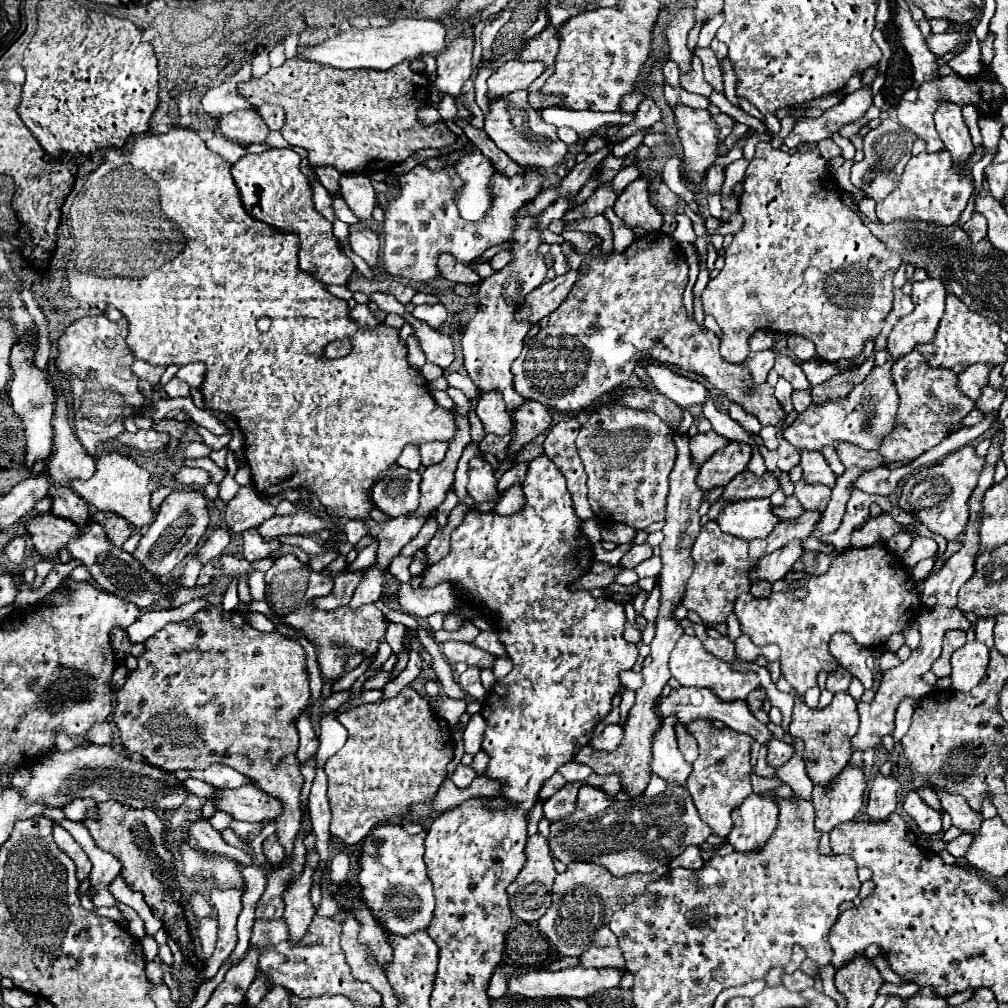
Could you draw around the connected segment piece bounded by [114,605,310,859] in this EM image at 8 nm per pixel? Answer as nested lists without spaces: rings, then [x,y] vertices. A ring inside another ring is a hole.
[[[208,605],[188,621],[170,623],[152,635],[146,641],[146,653],[138,657],[138,669],[114,693],[114,721],[122,745],[156,767],[174,773],[178,769],[206,769],[212,763],[224,763],[278,797],[284,813],[276,817],[276,835],[286,849],[286,859],[292,859],[294,841],[302,829],[300,789],[304,777],[296,759],[298,729],[294,721],[310,699],[306,653],[298,639],[278,631],[262,633],[240,617],[236,619],[236,615],[240,613],[226,613],[222,605]]]

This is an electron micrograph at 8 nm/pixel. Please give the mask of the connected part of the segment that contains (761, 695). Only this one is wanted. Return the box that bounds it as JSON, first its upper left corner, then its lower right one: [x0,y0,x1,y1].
[746,688,765,711]

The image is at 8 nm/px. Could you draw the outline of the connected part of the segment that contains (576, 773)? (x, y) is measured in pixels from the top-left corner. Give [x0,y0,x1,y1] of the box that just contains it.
[558,761,592,783]

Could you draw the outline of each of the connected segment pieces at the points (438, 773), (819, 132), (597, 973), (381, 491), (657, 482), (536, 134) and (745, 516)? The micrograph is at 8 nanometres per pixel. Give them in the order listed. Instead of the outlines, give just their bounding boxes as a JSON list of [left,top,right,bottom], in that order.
[[324,687,454,843],[784,85,872,149],[508,967,626,999],[372,467,420,517],[576,389,682,529],[484,91,568,169],[718,499,780,541]]

